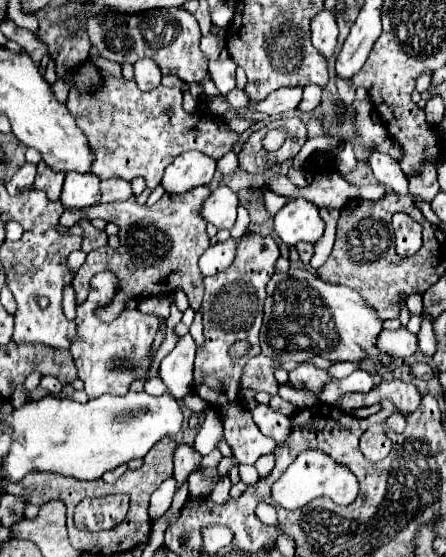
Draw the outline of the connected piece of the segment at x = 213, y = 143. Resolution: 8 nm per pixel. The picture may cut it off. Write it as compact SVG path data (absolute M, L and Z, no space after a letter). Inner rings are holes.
M110 74L102 76L102 86L98 88L98 92L82 92L76 86L72 86L66 106L76 118L78 128L88 136L88 142L96 156L92 172L98 174L100 180L126 180L126 174L130 178L142 176L150 190L154 190L160 184L164 168L178 154L186 150L200 150L210 158L218 160L226 152L230 152L240 138L240 134L232 132L224 118L214 112L184 112L180 88L158 86L152 92L140 92L134 80L114 78ZM166 106L170 106L174 112L162 112Z

